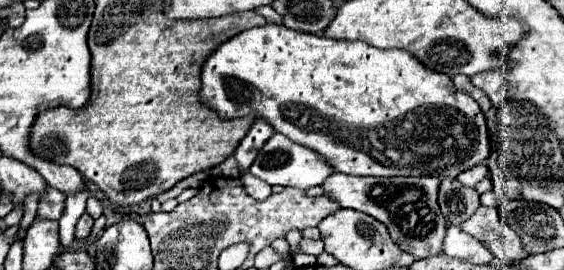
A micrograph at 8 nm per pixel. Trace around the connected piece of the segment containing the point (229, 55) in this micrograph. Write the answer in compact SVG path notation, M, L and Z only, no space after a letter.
M266 24L260 28L252 28L246 32L240 32L238 36L224 42L212 56L206 60L202 68L202 100L216 110L222 118L238 118L246 114L256 114L258 118L268 120L276 132L288 136L292 142L298 142L302 146L308 146L322 154L330 166L338 172L352 174L352 176L438 176L438 178L456 178L460 172L482 164L488 158L488 130L486 130L486 118L476 104L476 100L470 98L470 94L462 90L452 88L452 78L434 70L428 70L416 56L412 56L406 50L390 48L380 50L366 42L350 42L350 40L330 40L326 36L296 32L286 26L278 24Z

